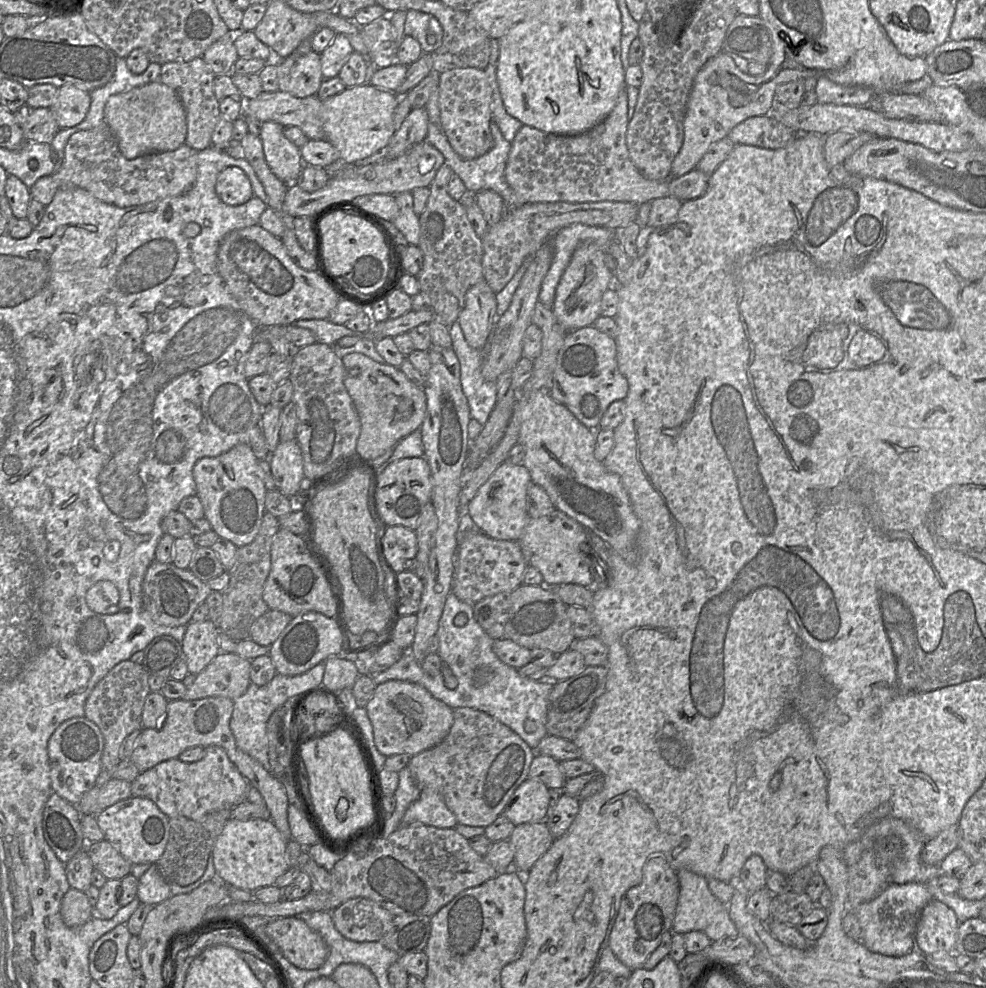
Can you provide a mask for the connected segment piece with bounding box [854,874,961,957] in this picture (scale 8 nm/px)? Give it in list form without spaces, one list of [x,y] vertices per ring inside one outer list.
[[[941,874],[929,883],[889,884],[878,896],[854,910],[862,929],[862,943],[871,952],[900,957],[915,948],[915,931],[921,910],[934,895],[958,894],[961,878]]]

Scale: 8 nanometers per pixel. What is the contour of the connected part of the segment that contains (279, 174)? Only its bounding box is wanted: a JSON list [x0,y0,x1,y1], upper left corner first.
[259,122,305,184]

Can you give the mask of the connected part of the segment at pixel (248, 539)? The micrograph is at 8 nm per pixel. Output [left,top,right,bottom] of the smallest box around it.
[193,443,267,547]

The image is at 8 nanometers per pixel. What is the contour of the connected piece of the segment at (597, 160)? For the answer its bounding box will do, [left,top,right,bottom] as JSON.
[505,87,669,205]

